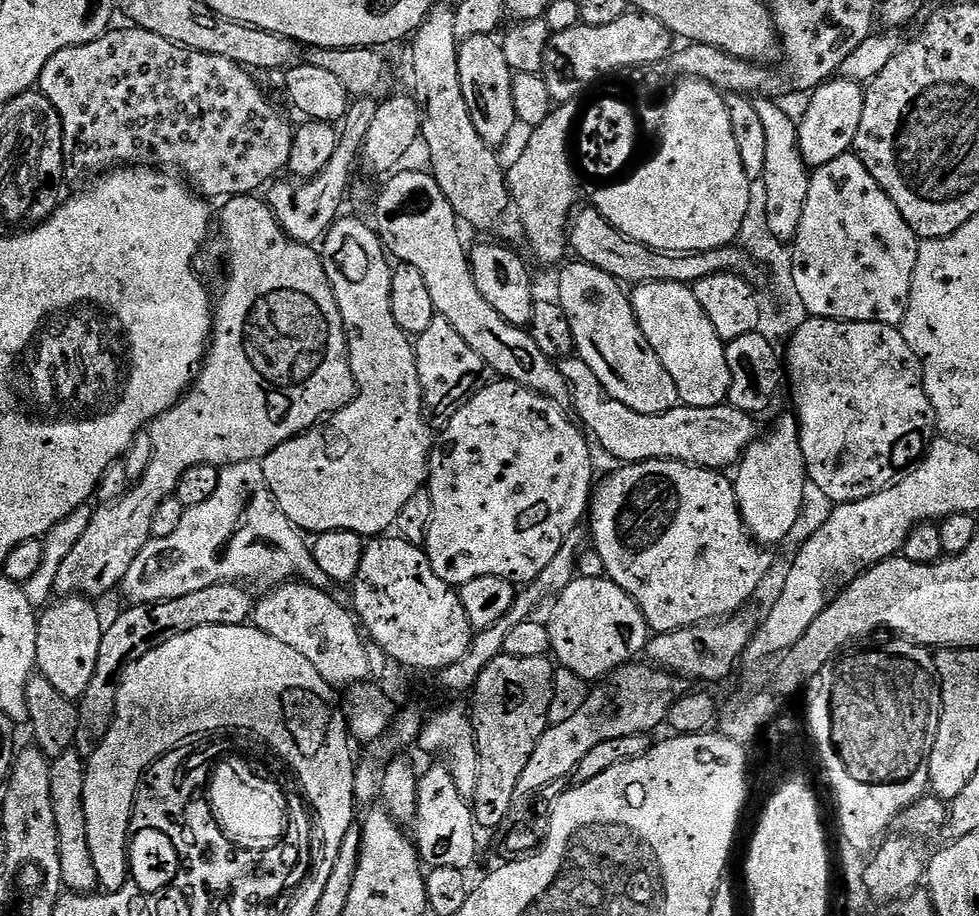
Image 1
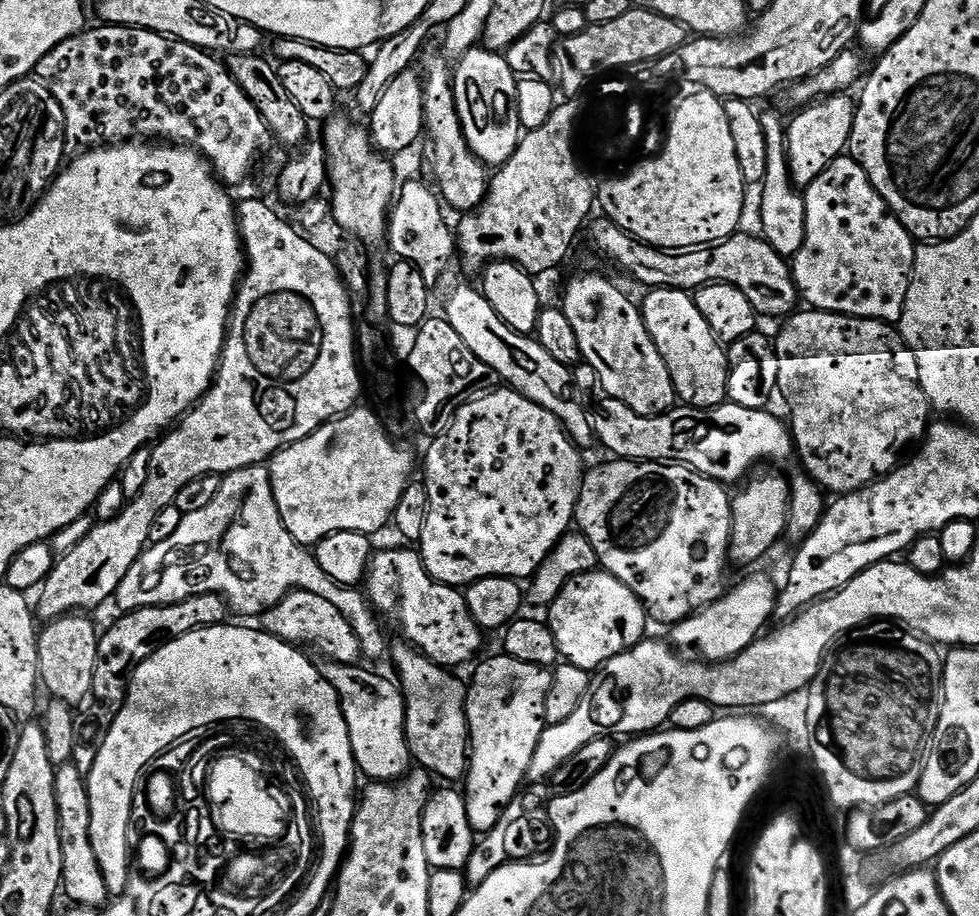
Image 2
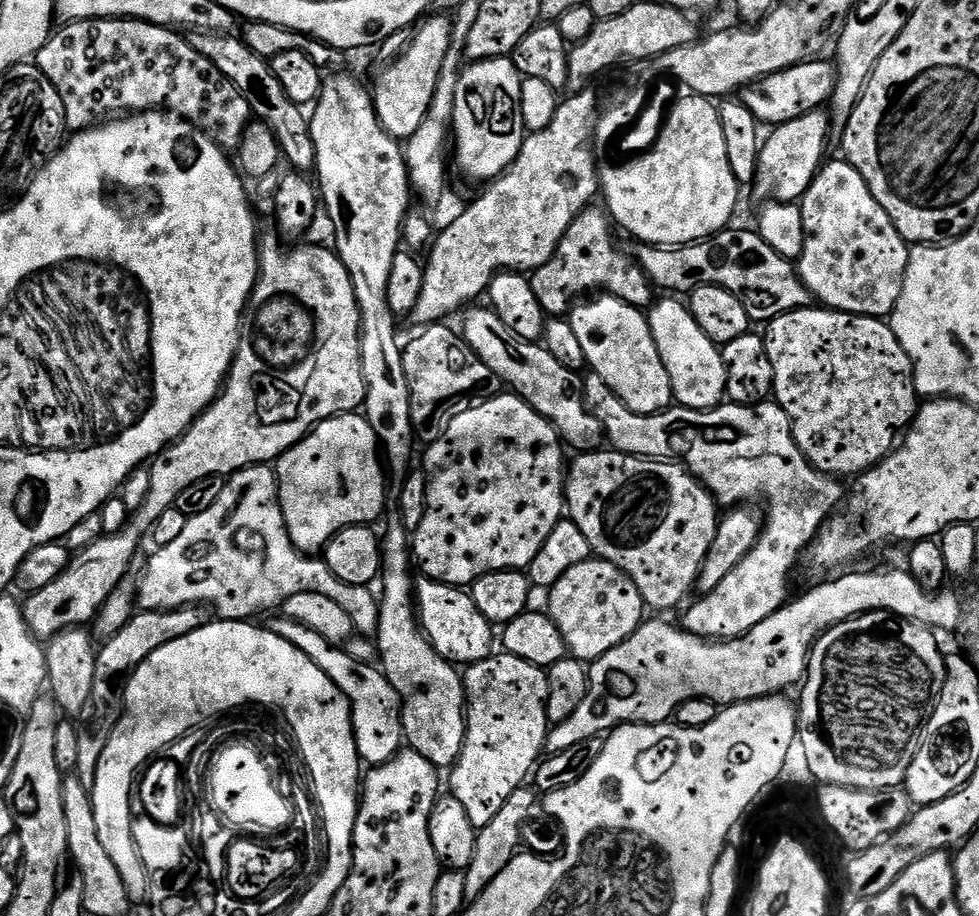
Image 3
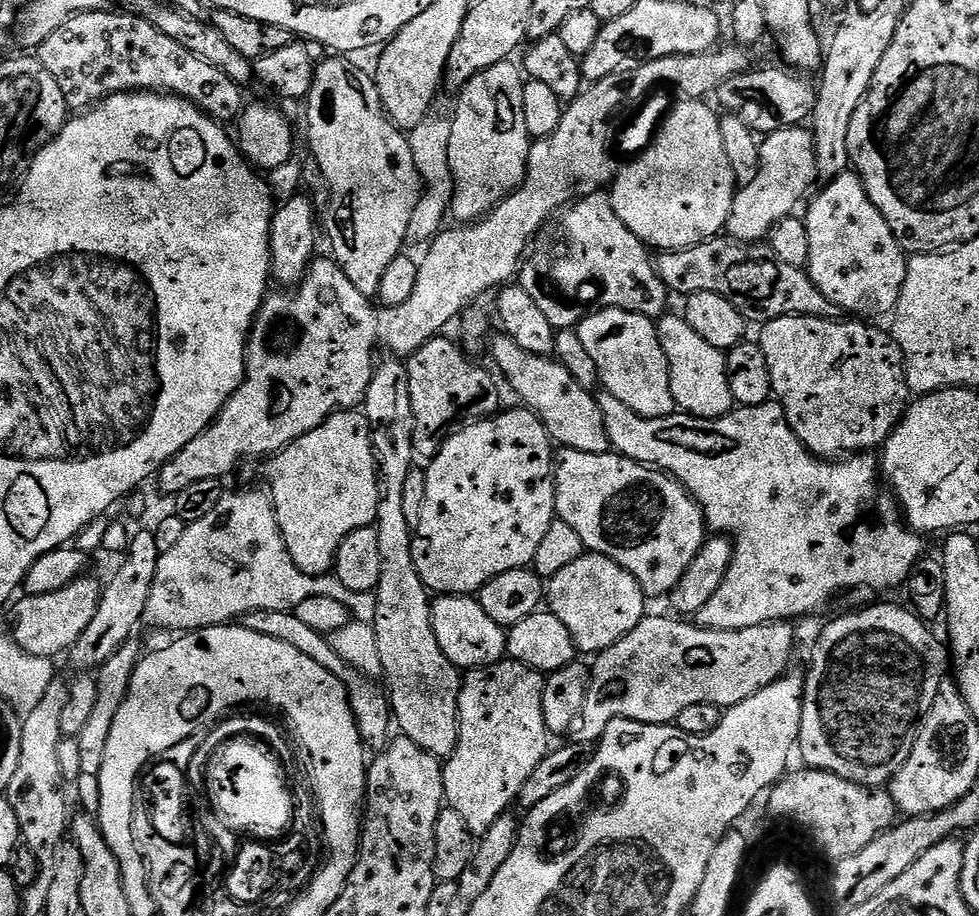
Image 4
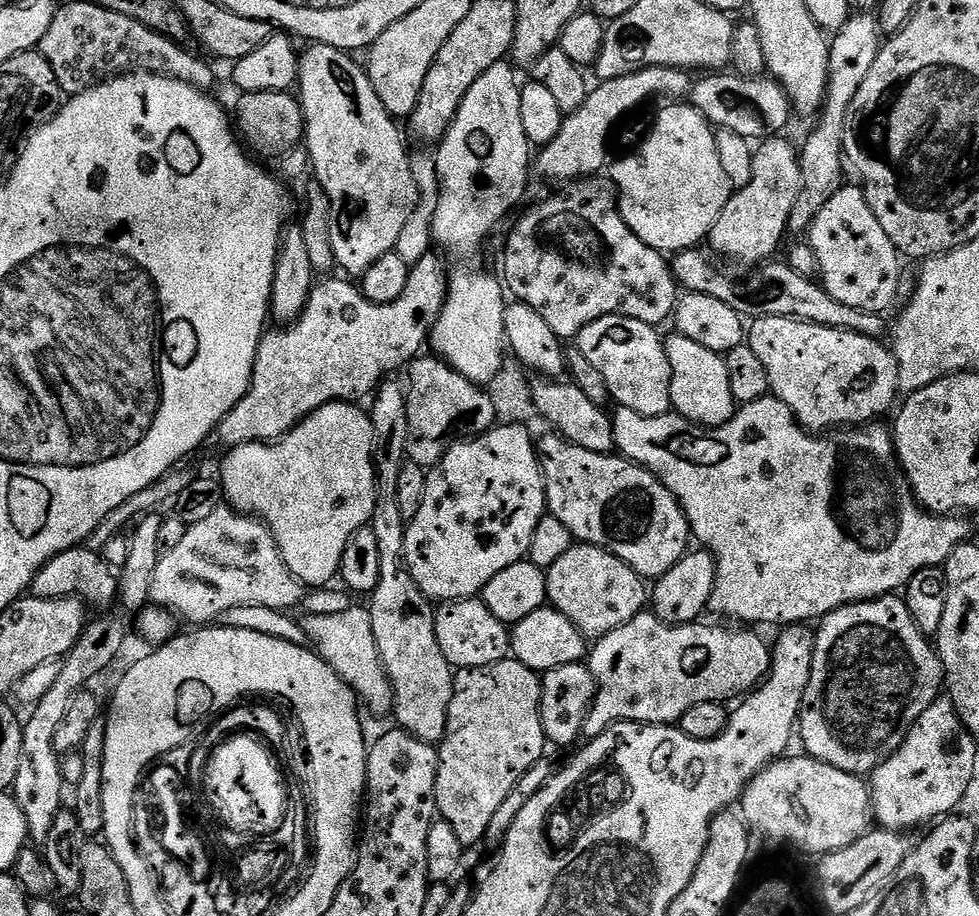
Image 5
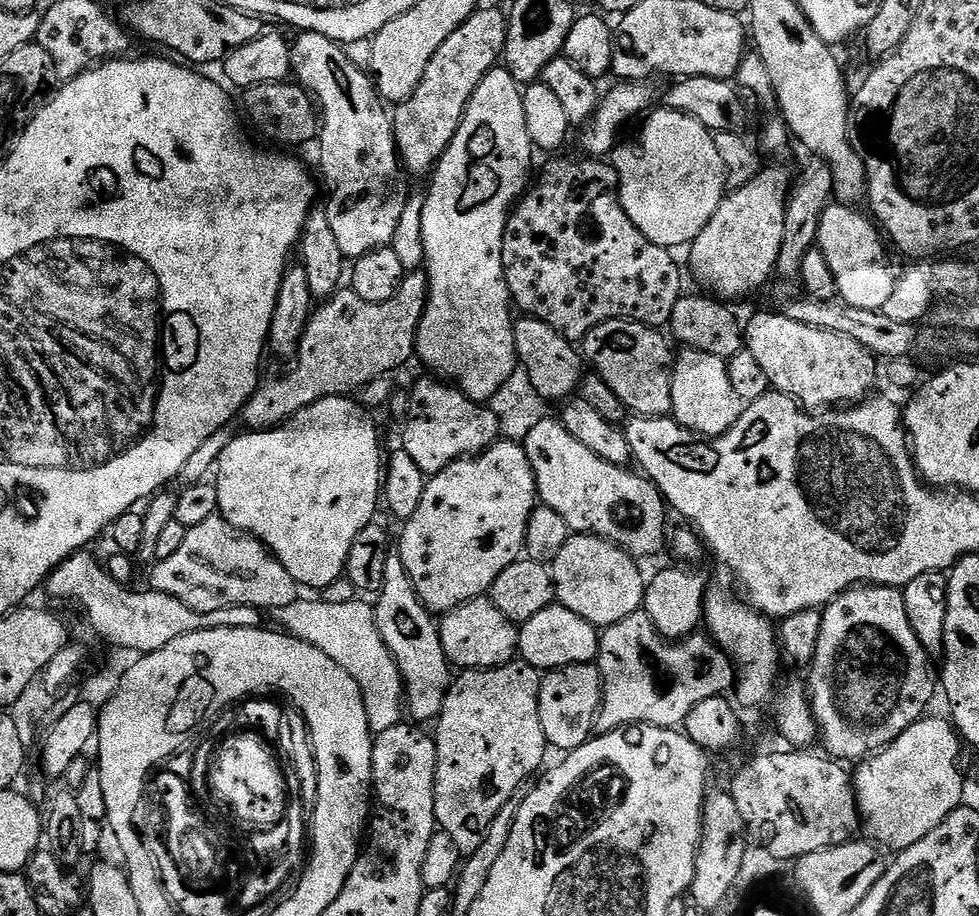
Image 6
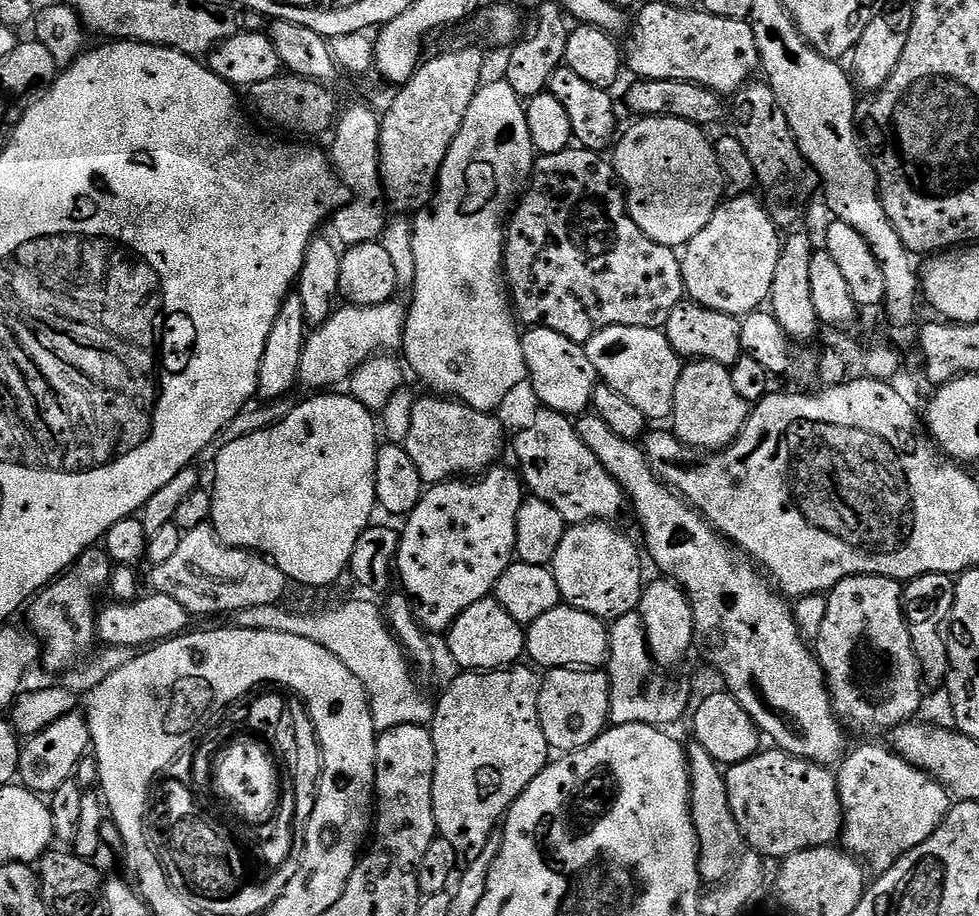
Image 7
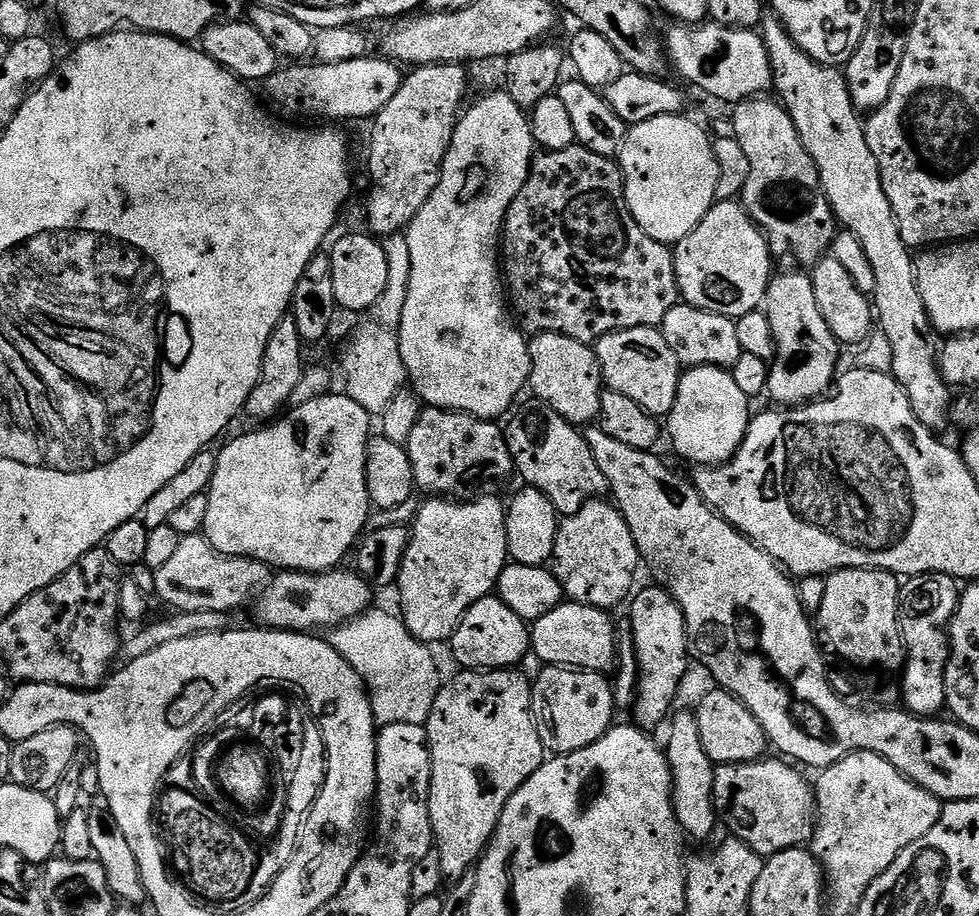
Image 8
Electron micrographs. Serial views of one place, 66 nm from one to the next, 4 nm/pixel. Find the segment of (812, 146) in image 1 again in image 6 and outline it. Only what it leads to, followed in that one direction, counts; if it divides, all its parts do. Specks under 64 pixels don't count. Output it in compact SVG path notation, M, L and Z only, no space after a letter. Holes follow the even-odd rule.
M765 167L746 186L729 191L718 206L714 218L706 222L702 234L692 241L692 272L705 284L713 297L724 302L733 302L739 296L748 296L756 292L768 279L773 279L778 250L782 250L782 234L784 233L784 206L789 189L784 188L784 176L776 168Z

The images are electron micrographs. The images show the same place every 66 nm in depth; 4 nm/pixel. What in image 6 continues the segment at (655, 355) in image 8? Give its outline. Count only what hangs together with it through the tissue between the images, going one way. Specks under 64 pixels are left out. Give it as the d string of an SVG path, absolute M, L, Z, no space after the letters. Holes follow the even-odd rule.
M611 320L600 324L582 341L582 356L590 368L592 363L591 371L600 376L606 386L622 398L625 409L636 416L667 417L672 411L673 365L670 356L668 360L668 344L660 334L647 324Z

